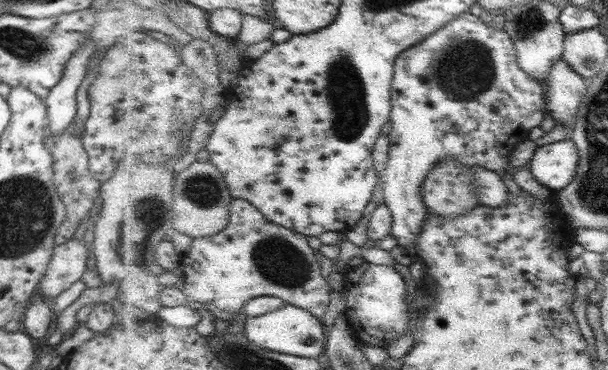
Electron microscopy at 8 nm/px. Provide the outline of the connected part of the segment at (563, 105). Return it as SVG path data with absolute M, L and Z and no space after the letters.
M565 58L561 59L545 81L551 115L558 124L572 126L578 114L579 103L586 95L585 78L575 72Z

